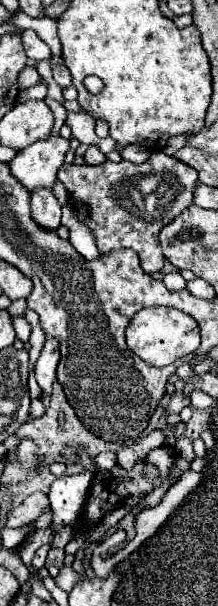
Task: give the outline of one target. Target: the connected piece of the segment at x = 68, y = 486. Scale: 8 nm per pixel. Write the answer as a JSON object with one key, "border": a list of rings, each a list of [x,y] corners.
{"border":[[[81,472],[75,476],[61,476],[53,482],[49,490],[49,502],[53,508],[53,530],[57,532],[65,524],[79,518],[85,498],[89,494],[89,486],[93,480],[93,472]]]}

